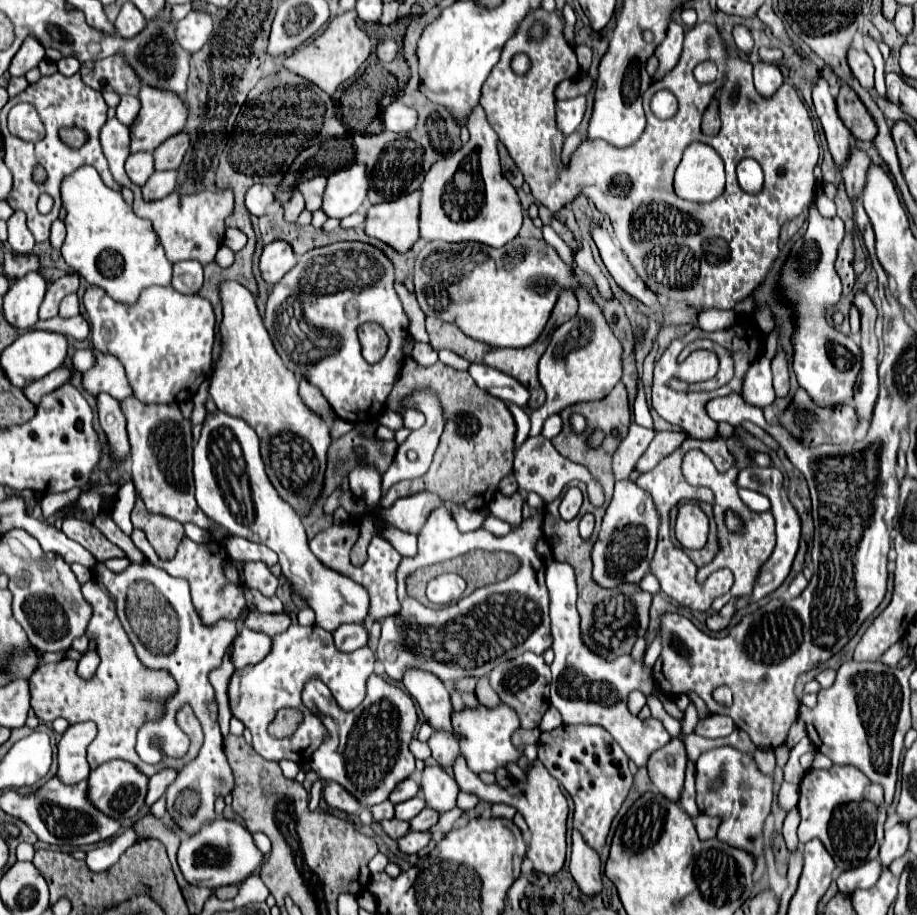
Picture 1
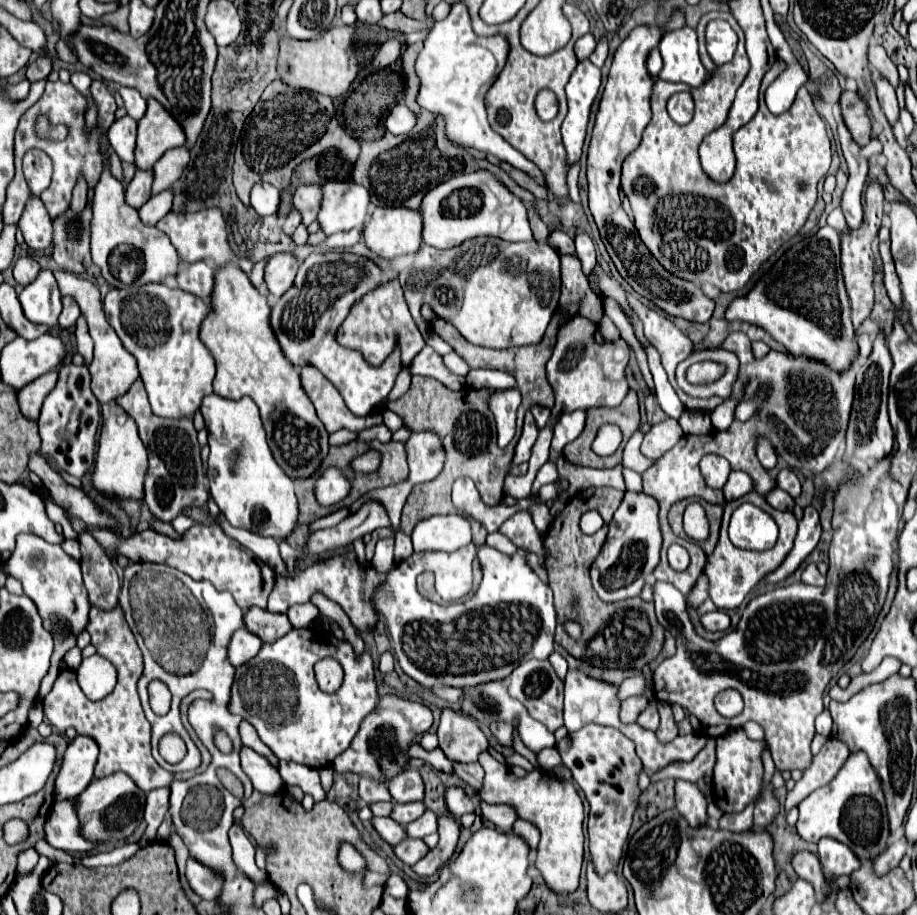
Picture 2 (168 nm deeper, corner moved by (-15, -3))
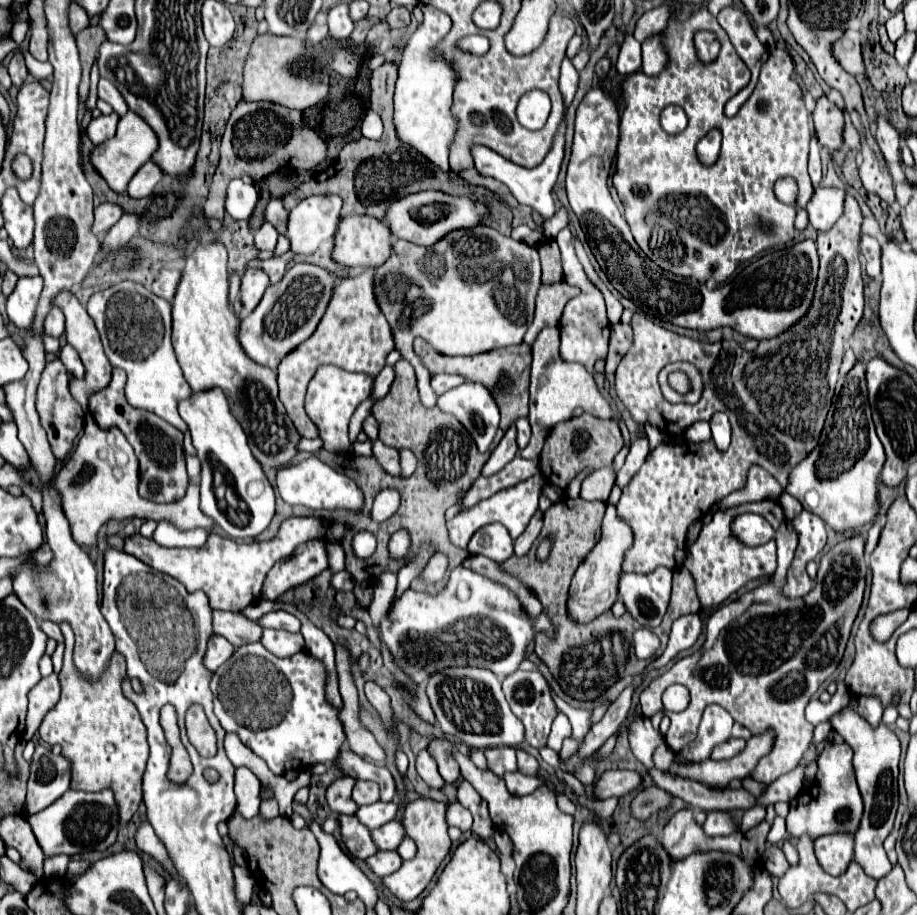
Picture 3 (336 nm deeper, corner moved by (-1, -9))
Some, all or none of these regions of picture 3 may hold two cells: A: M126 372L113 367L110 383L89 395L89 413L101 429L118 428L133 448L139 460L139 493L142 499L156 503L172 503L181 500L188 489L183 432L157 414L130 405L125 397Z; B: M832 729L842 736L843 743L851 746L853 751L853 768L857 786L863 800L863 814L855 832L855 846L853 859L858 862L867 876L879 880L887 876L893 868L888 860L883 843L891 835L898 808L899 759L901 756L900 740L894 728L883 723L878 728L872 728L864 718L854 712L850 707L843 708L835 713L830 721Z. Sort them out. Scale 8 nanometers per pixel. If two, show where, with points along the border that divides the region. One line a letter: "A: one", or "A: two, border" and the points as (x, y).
A: one
B: one

